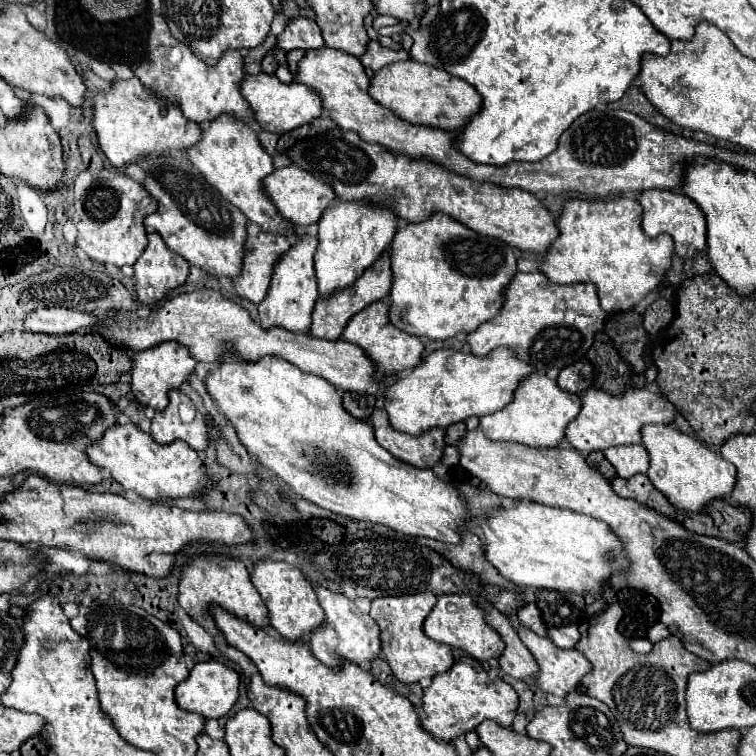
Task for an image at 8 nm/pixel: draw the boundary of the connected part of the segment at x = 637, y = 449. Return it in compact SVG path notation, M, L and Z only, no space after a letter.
M620 445L604 451L606 459L616 467L618 475L628 479L638 473L646 473L650 467L650 457L644 445Z

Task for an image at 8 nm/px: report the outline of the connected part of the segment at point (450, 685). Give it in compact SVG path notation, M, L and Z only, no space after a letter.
M462 657L460 661L454 663L454 667L446 673L440 673L432 679L432 685L424 689L422 697L424 705L424 721L422 727L432 733L438 741L450 743L458 735L464 735L468 731L474 731L476 725L484 719L492 719L502 727L510 727L512 719L516 715L518 707L518 695L502 679L490 679L488 671L472 659L472 657Z

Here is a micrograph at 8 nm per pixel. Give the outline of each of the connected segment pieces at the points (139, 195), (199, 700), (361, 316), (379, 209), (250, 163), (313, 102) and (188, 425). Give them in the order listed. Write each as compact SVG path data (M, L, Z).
M118 173L112 179L102 179L84 191L74 203L72 223L78 229L78 247L94 261L112 263L116 267L134 265L148 245L144 219L158 209L158 201L144 189L142 183Z
M220 661L196 663L194 669L190 671L190 677L176 687L176 701L186 711L198 713L206 719L220 719L228 715L228 711L238 701L238 685L240 685L240 675L232 667L226 667Z
M382 299L382 301L368 305L366 309L362 309L360 313L356 313L350 319L350 323L346 325L346 329L342 333L342 339L354 341L356 345L360 345L366 351L366 355L374 361L378 375L398 375L402 371L414 369L420 363L420 357L424 351L424 345L418 337L408 335L390 323L388 309L390 309L388 299Z
M336 201L334 207L326 209L318 221L320 245L314 255L320 295L328 297L336 289L350 287L392 243L398 229L396 221L398 217L390 207L374 205L370 201Z
M224 115L222 119L214 119L202 133L202 141L196 147L188 149L188 157L194 163L194 167L204 175L204 179L222 193L224 199L228 199L232 205L236 205L250 223L260 225L262 231L286 235L296 235L296 229L290 221L282 219L282 215L276 211L270 197L264 193L262 181L274 171L272 155L264 151L264 147L258 141L258 133L246 125L244 121Z
M266 73L246 75L242 83L242 97L250 103L260 129L276 133L276 135L288 133L322 115L322 97L316 89L306 89L306 85L294 83L294 81L282 83L278 81L276 75L266 75Z
M182 391L170 393L170 405L164 411L158 411L152 419L152 439L160 445L172 441L186 441L196 451L208 449L208 421L204 413L190 401Z

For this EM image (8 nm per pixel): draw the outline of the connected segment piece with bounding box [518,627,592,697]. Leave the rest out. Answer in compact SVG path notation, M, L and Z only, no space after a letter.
M520 627L518 635L540 665L536 685L546 693L566 697L592 671L592 663L576 649L558 649L548 637L538 637L528 627Z

